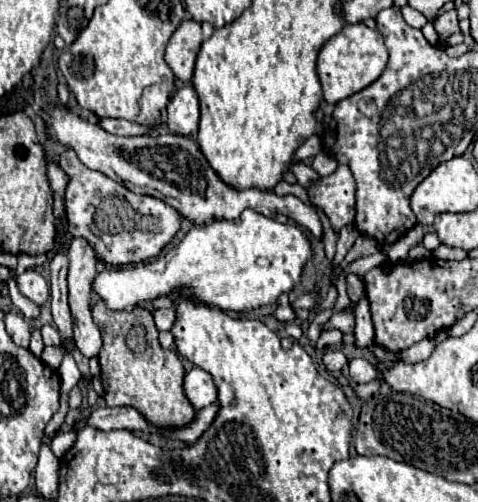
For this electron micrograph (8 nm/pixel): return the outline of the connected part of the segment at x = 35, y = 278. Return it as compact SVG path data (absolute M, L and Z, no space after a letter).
M27 269L21 275L17 275L17 287L27 299L31 299L37 305L43 305L49 299L49 283L43 279L41 273L33 269Z

